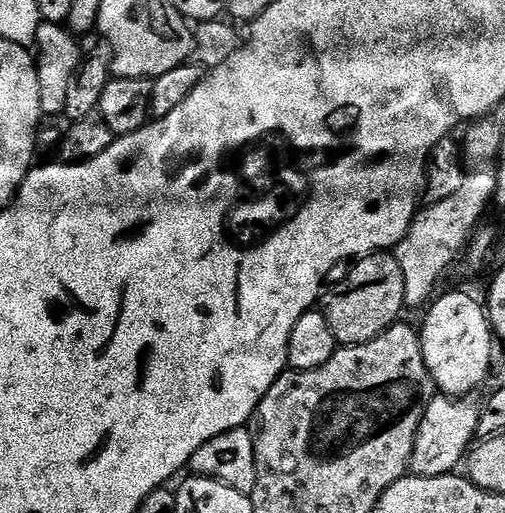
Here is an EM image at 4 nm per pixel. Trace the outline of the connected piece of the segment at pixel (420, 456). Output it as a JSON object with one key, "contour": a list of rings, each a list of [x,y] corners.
{"contour":[[[438,393],[427,404],[419,430],[415,432],[415,444],[411,448],[409,470],[419,476],[443,476],[454,473],[464,463],[477,438],[482,403],[472,402],[469,396],[450,396]]]}

